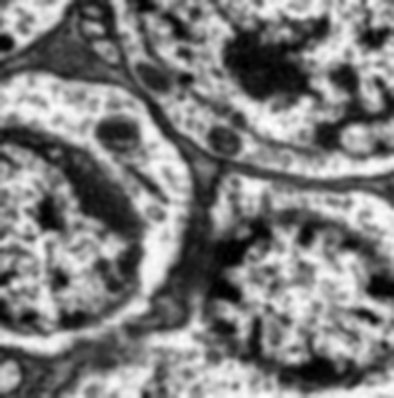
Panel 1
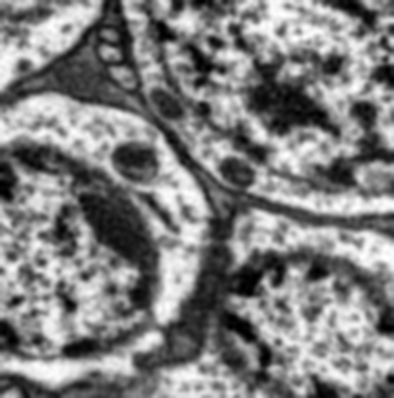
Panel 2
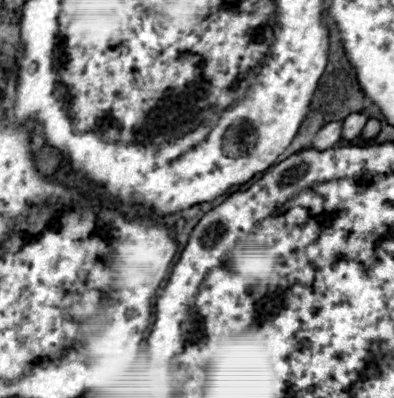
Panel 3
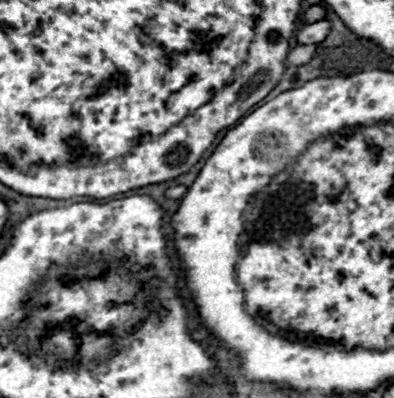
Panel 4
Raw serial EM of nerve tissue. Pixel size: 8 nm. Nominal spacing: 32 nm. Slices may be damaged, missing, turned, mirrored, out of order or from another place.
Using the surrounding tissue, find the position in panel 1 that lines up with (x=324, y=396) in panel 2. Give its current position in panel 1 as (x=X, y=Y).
(x=316, y=361)

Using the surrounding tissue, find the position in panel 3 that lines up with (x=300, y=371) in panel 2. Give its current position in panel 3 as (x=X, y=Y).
(x=7, y=269)

